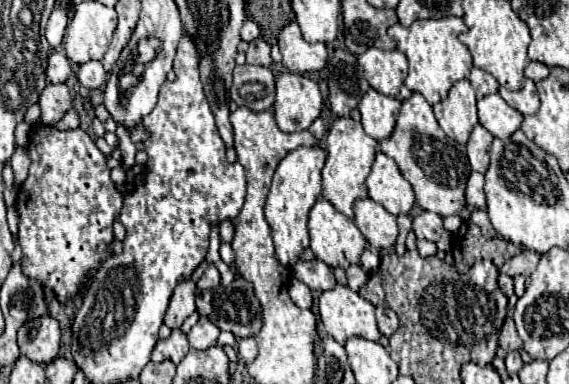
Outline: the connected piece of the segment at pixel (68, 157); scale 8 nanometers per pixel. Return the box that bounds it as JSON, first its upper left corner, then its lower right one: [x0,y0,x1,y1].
[16,124,124,304]

